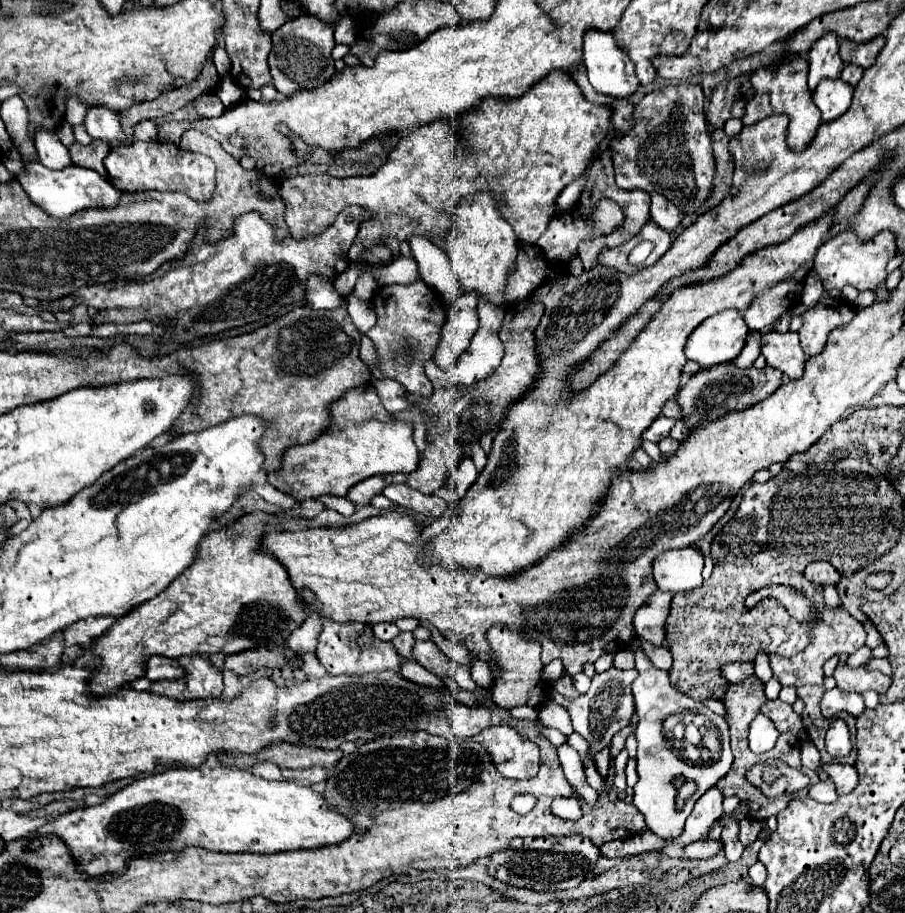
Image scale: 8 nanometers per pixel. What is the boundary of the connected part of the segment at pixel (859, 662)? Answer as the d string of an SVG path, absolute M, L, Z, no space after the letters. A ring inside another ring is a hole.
M864 645L864 647L860 647L856 653L852 653L850 657L848 657L848 665L850 667L860 667L868 661L872 657L872 651Z

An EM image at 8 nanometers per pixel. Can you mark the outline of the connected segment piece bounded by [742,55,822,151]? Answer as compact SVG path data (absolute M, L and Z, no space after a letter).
M792 55L788 59L768 63L768 65L754 69L750 73L750 83L752 83L754 95L752 95L750 103L746 105L746 113L742 117L744 125L756 123L758 119L764 119L764 117L776 115L776 113L784 113L790 117L786 141L796 151L802 151L802 147L806 147L806 143L810 143L810 139L814 137L814 131L822 123L820 111L812 101L812 91L808 89L806 81L808 81L808 61L802 55Z

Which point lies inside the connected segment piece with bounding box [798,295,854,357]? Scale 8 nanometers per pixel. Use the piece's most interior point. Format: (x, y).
(830, 313)

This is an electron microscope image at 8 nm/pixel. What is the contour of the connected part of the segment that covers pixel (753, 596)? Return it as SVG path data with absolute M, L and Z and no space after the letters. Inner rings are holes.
M786 585L764 587L760 591L750 593L748 599L746 599L746 607L754 607L758 601L762 601L766 597L774 597L776 601L780 601L788 609L788 613L792 617L796 617L798 621L804 621L804 619L810 617L810 611L812 611L810 601L800 591L796 591L794 587L786 587Z

